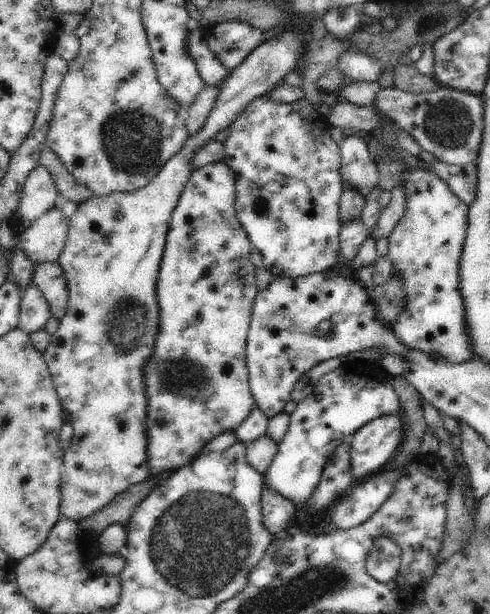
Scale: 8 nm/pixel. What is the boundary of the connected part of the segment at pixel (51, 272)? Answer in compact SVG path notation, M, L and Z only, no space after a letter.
M59 262L35 266L32 283L48 301L52 316L61 321L68 306L68 283Z

